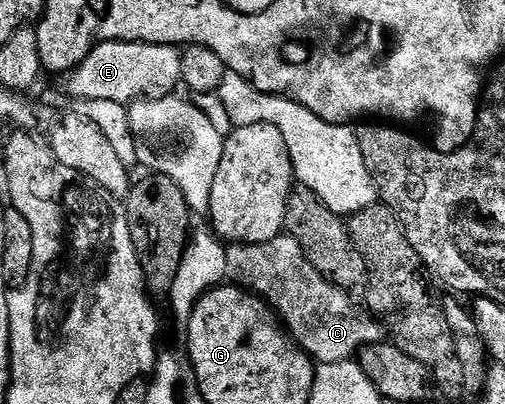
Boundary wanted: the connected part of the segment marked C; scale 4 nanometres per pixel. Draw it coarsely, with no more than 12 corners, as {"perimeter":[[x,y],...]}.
{"perimeter":[[289,234],[230,243],[227,280],[318,365],[385,330]]}

